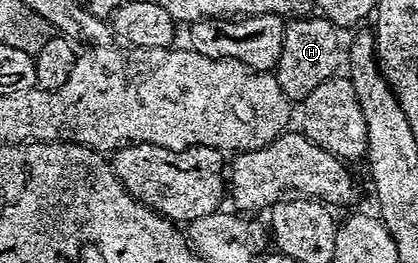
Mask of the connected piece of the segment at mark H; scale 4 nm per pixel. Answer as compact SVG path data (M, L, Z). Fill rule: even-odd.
M298 16L286 22L284 48L276 67L276 77L280 88L291 100L301 100L324 80L339 73L338 61L343 60L344 50L338 47L339 27L333 26L321 16ZM315 17L315 18L314 18Z

